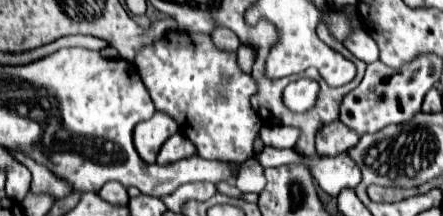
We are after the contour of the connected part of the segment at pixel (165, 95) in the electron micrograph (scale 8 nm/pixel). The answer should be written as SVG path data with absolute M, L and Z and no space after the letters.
M183 30L167 32L163 38L141 46L133 60L139 76L151 92L153 104L159 112L171 114L171 118L179 124L179 132L187 136L195 146L197 154L211 160L225 160L243 164L253 154L253 140L261 128L261 120L249 104L249 98L257 92L257 82L251 74L243 72L237 66L237 52L221 50L213 44L211 34L187 34Z

